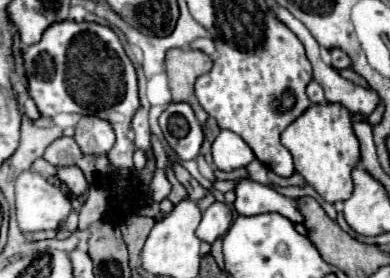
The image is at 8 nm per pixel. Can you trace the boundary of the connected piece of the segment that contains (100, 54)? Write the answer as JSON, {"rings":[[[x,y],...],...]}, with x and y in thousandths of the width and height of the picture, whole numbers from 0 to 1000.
{"rings":[[[138,79],[113,108],[113,137],[62,187],[62,245],[72,338],[113,424],[133,424],[149,403],[246,410],[292,453],[303,496],[292,532],[277,547],[287,619],[292,633],[333,633],[338,554],[349,532],[338,504],[323,496],[323,475],[333,468],[333,432],[354,396],[354,317],[344,230],[323,201],[308,137],[282,101],[236,79]]]}

